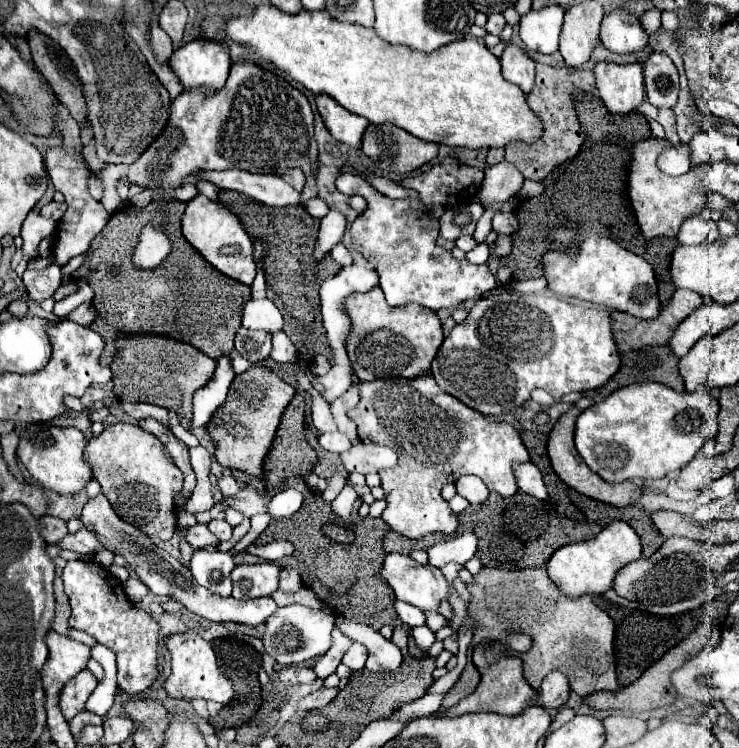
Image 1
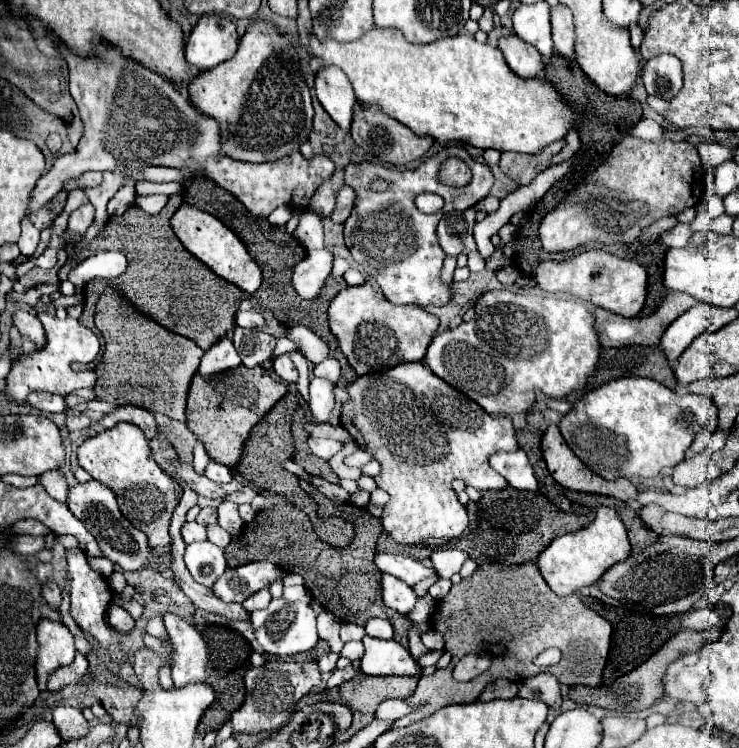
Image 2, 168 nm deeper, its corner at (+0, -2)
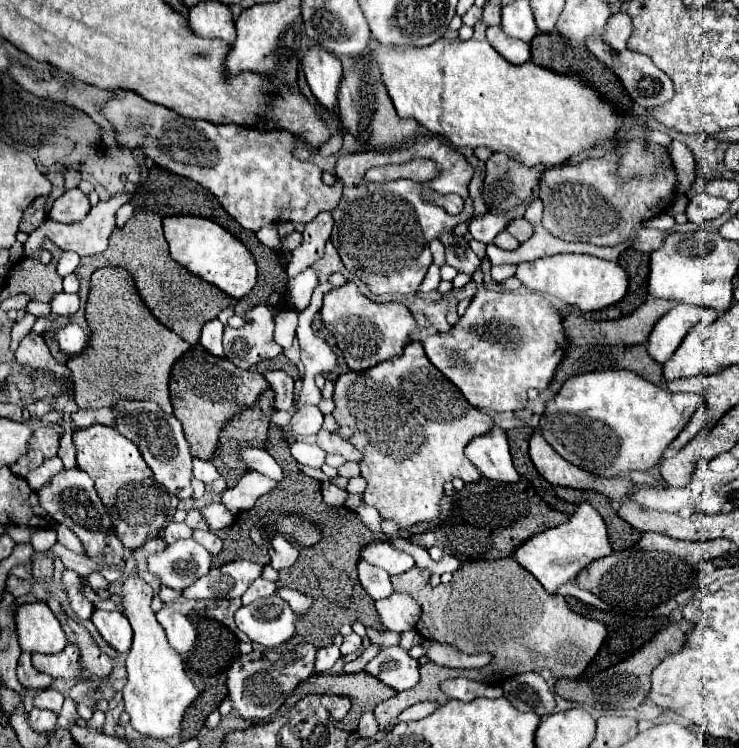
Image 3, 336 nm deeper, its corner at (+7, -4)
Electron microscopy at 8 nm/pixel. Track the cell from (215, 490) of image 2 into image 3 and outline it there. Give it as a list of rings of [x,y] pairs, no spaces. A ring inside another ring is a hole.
[[[117,400],[111,410],[115,412],[115,430],[129,438],[141,452],[145,464],[153,470],[155,480],[165,486],[171,494],[175,494],[181,500],[191,498],[193,488],[192,479],[192,460],[189,452],[189,444],[183,436],[181,422],[173,414],[165,414],[155,402],[149,400]]]

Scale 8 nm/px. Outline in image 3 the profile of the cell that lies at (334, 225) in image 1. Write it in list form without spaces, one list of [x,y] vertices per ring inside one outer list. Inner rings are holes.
[[[307,268],[295,280],[287,284],[287,304],[295,312],[303,312],[309,306],[313,288],[317,286],[317,270]]]

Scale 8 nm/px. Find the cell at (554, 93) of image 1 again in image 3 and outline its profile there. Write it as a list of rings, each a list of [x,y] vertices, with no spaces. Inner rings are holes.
[[[491,154],[487,164],[487,176],[483,180],[487,190],[481,190],[485,206],[491,212],[511,212],[525,204],[533,196],[533,188],[539,184],[543,166],[523,168],[517,160],[505,154]]]

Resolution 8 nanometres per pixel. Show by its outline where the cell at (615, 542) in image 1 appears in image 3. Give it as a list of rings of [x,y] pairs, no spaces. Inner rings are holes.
[[[583,502],[577,506],[577,510],[571,514],[571,518],[567,522],[563,522],[555,528],[543,530],[539,534],[531,536],[529,540],[525,540],[523,544],[519,544],[513,552],[513,558],[525,570],[529,570],[549,594],[555,594],[555,590],[559,586],[575,580],[577,572],[583,570],[589,562],[603,558],[607,554],[611,554],[611,544],[607,538],[607,528],[603,524],[603,518],[591,504]]]

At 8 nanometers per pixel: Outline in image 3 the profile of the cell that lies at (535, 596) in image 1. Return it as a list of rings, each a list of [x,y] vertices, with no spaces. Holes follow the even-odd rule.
[[[513,558],[465,562],[453,574],[449,584],[439,584],[437,588],[431,588],[423,578],[425,572],[417,566],[399,576],[391,576],[395,592],[413,596],[423,608],[423,618],[417,624],[417,632],[429,640],[453,644],[461,652],[489,652],[493,660],[475,670],[453,670],[433,662],[421,664],[421,680],[415,688],[399,692],[375,708],[379,728],[383,730],[405,708],[417,702],[433,700],[445,704],[449,698],[441,692],[439,682],[447,678],[465,676],[483,684],[501,684],[503,678],[511,678],[527,670],[547,668],[555,678],[575,680],[593,660],[607,636],[603,622],[589,620],[569,610],[563,596],[547,594],[543,586]]]

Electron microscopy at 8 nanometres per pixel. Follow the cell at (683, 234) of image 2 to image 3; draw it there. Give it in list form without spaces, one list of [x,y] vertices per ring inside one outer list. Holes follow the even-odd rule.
[[[639,228],[633,236],[633,244],[631,248],[639,250],[639,252],[653,252],[663,244],[663,238],[667,236],[667,232],[661,230],[651,230],[651,228]]]

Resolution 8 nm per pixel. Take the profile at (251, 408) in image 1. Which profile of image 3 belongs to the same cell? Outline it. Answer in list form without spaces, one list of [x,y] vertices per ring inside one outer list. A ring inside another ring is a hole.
[[[201,344],[191,346],[173,364],[169,378],[173,414],[183,424],[183,432],[191,446],[191,454],[195,458],[209,460],[215,452],[221,426],[229,420],[229,416],[235,416],[235,412],[241,412],[243,408],[253,404],[267,386],[267,380],[259,372],[239,370],[227,358],[219,358],[203,350]]]

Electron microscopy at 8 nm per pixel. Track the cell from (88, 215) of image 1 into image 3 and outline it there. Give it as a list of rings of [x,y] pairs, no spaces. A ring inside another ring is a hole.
[[[79,189],[67,190],[53,202],[49,218],[55,222],[77,222],[83,220],[89,212],[91,205],[87,196]]]

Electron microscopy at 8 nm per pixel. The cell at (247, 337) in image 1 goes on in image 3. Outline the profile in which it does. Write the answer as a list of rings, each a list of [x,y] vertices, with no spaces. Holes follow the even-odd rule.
[[[260,304],[247,312],[247,322],[243,328],[235,330],[225,326],[223,348],[225,358],[231,360],[237,368],[251,368],[261,360],[275,358],[283,348],[273,340],[274,317],[267,306]]]

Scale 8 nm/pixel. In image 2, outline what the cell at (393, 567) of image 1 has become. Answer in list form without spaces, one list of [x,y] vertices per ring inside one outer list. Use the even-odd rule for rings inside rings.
[[[376,554],[374,558],[376,566],[380,572],[384,574],[392,574],[396,578],[400,578],[402,582],[406,582],[410,588],[416,586],[416,582],[422,582],[424,578],[434,576],[432,568],[422,566],[418,560],[410,558],[410,556],[402,556],[402,554]]]

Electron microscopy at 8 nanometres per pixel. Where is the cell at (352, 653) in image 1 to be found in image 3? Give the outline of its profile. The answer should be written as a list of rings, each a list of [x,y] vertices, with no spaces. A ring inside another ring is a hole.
[[[351,632],[349,636],[345,636],[345,640],[343,640],[343,644],[341,644],[341,654],[347,656],[347,654],[355,652],[359,646],[361,646],[361,636],[355,634],[355,632]]]

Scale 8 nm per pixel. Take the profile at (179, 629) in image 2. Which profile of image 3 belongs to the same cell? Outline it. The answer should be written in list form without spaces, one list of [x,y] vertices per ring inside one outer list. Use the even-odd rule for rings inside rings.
[[[163,606],[159,612],[157,612],[157,620],[159,624],[165,628],[167,632],[167,640],[169,644],[181,652],[181,654],[187,654],[193,644],[195,644],[195,628],[193,624],[179,612],[175,612],[173,608],[169,606]]]

